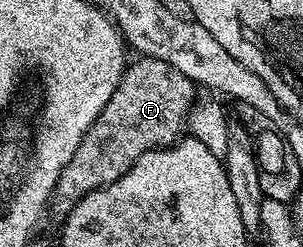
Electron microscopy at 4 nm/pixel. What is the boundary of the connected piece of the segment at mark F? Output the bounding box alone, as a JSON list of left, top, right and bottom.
[49,55,196,222]

